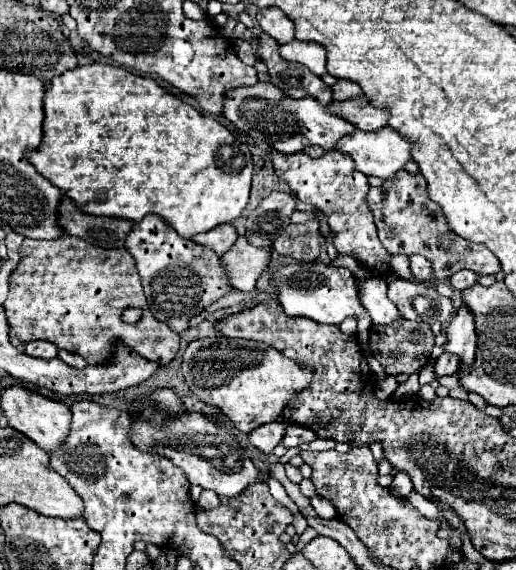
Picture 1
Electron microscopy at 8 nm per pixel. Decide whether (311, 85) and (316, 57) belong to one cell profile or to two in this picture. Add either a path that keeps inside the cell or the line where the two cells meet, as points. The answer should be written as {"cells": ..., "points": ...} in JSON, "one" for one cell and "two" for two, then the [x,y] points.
{"cells":"two","points":[[280,46],[281,55],[285,57],[286,60],[299,62],[300,64],[307,66],[314,74],[316,74],[316,76],[320,77]]}

